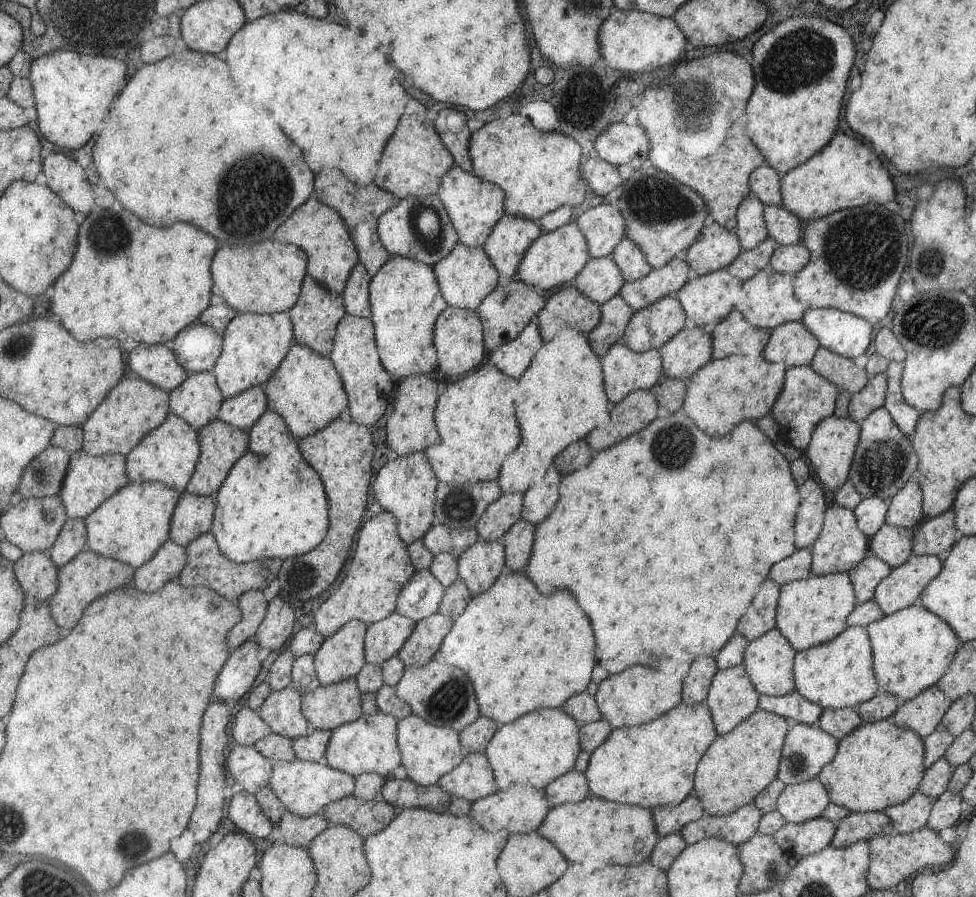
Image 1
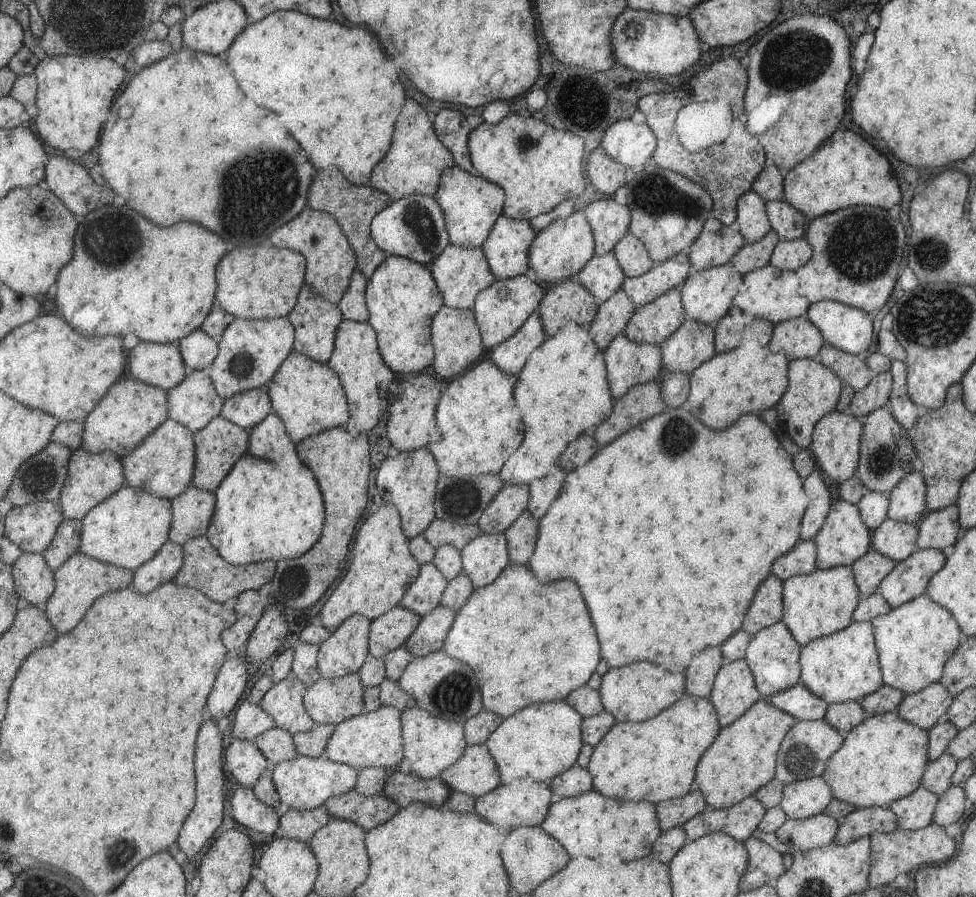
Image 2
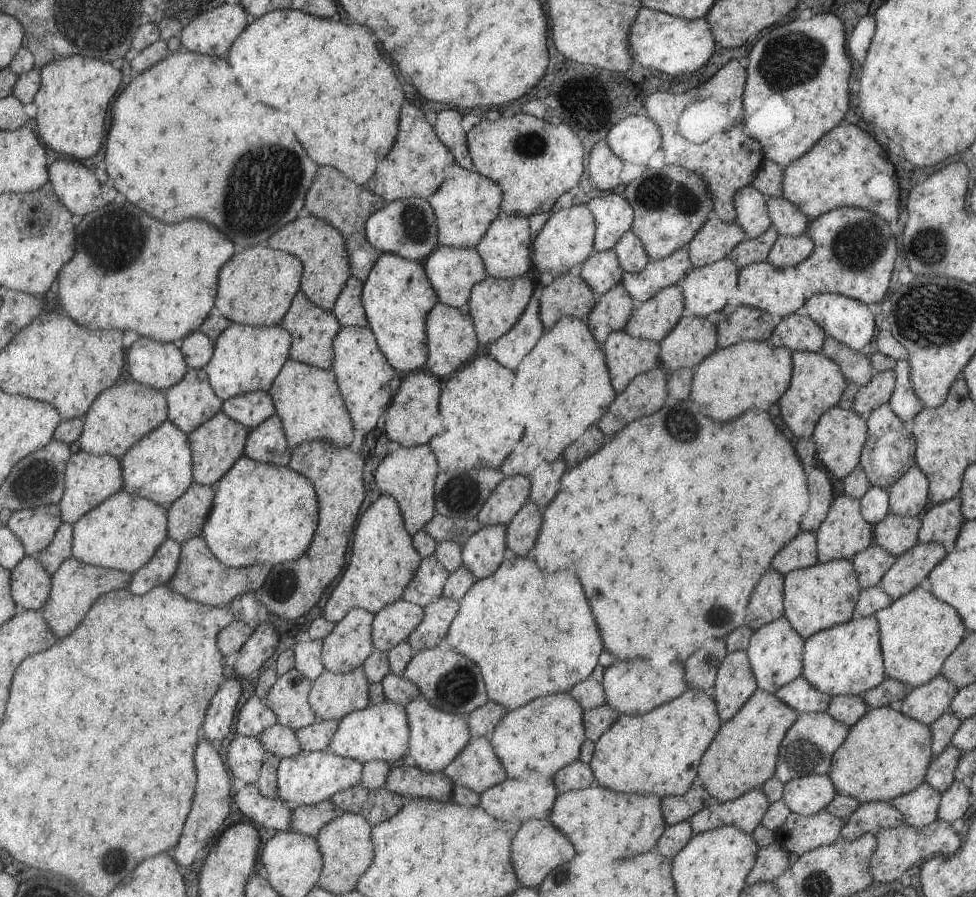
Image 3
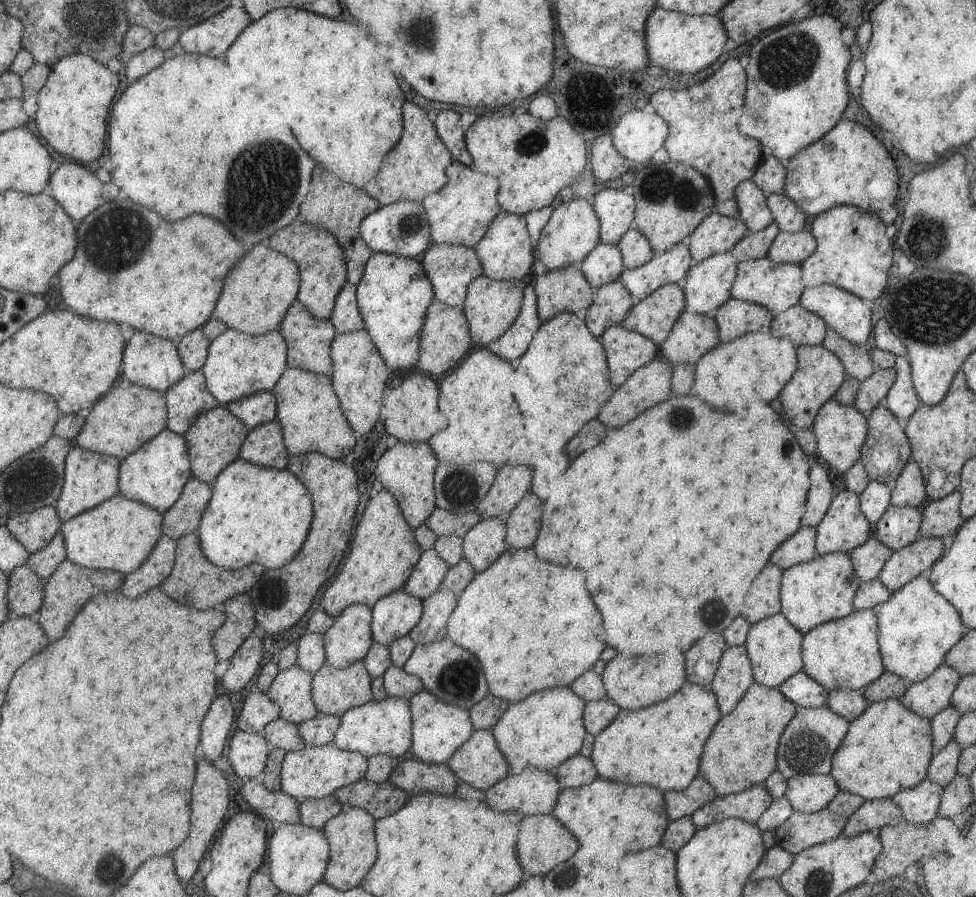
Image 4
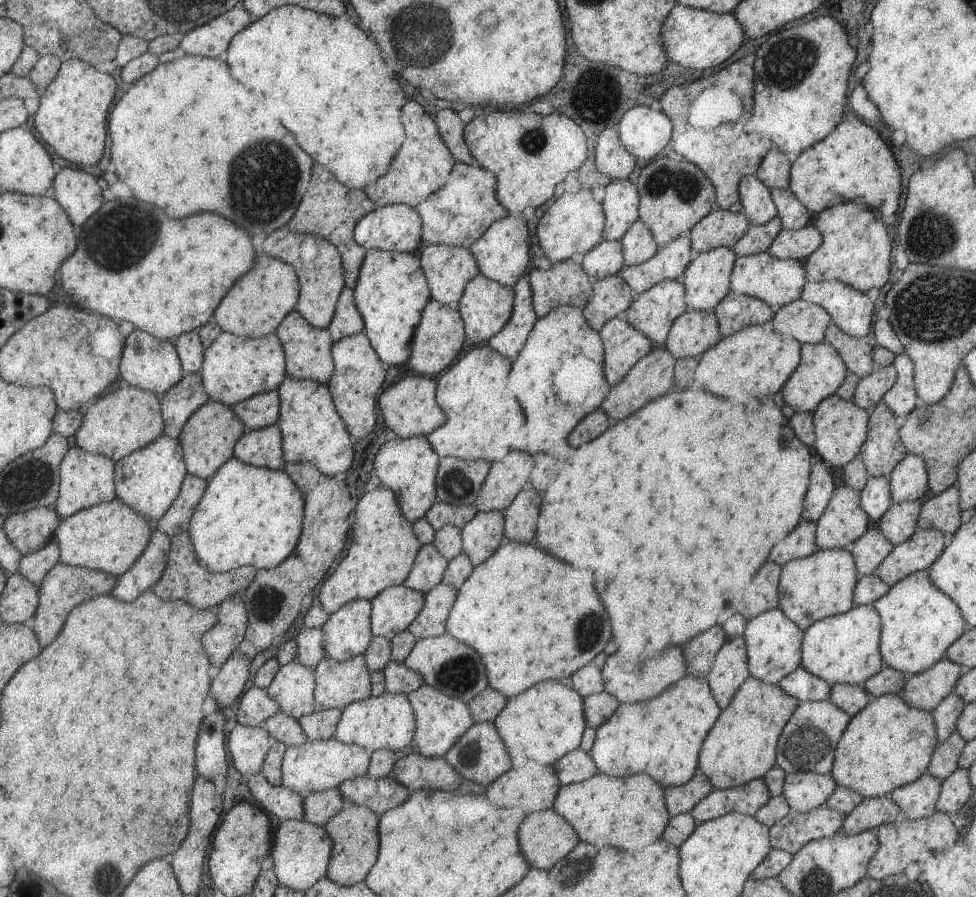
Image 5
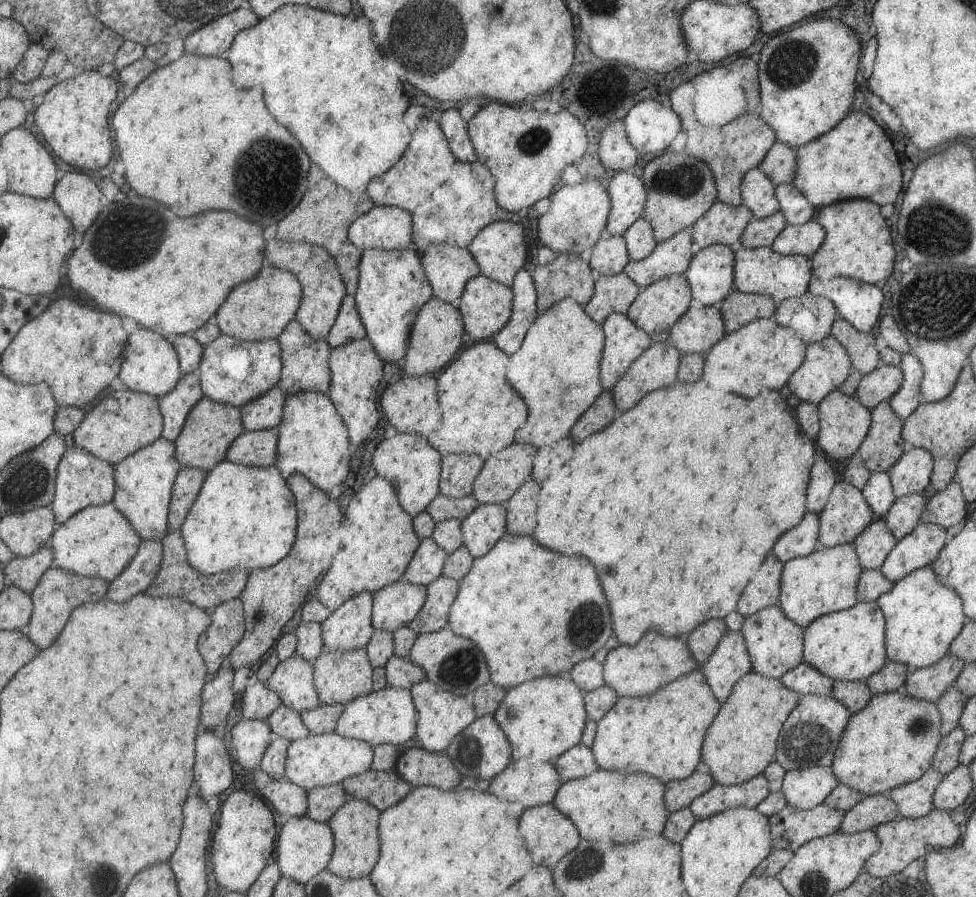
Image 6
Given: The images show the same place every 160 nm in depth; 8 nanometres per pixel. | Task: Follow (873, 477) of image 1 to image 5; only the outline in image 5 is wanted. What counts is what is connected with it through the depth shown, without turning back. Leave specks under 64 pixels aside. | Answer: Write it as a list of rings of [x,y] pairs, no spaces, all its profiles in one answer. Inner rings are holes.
[[[883,400],[868,414],[866,439],[858,453],[869,477],[886,479],[893,467],[907,454],[895,426],[895,416]]]

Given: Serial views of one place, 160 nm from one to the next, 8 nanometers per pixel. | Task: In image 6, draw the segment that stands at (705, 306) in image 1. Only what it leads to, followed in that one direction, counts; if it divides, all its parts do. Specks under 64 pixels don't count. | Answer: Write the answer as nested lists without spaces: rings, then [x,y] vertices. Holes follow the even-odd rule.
[[[709,245],[691,257],[682,275],[689,283],[691,296],[702,305],[718,305],[731,292],[733,284],[734,250],[727,245]]]

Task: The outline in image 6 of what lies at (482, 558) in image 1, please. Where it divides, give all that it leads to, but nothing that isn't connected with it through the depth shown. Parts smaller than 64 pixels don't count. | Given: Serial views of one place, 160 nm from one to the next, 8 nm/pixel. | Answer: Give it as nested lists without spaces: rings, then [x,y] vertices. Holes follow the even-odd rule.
[[[478,504],[477,508],[460,522],[462,545],[473,559],[487,554],[506,533],[504,504]]]

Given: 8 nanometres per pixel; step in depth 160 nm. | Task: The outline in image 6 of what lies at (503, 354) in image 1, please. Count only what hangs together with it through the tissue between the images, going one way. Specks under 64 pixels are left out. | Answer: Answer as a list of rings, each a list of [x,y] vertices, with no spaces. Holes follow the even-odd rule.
[[[519,269],[514,276],[512,285],[512,313],[505,326],[496,332],[491,341],[506,355],[512,355],[521,346],[529,324],[538,315],[536,307],[536,290],[531,275]]]

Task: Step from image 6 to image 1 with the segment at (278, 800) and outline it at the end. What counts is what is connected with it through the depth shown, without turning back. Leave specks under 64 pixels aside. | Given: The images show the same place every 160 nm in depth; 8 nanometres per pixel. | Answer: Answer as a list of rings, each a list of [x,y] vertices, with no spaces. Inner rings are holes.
[[[242,790],[230,800],[229,818],[246,834],[269,838],[273,832],[272,820],[269,820],[256,795]]]

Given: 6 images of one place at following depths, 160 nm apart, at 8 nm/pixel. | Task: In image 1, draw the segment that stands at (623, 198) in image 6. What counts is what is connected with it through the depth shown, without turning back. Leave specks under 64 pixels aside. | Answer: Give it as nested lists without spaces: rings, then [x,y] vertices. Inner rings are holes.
[[[609,202],[585,210],[574,223],[585,239],[591,259],[609,256],[624,237],[623,217]]]

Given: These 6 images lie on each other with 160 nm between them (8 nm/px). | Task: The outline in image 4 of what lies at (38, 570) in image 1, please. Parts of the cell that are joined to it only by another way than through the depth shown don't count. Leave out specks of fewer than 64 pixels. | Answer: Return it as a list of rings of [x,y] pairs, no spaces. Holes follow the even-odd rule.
[[[29,563],[15,568],[10,575],[8,592],[10,608],[19,617],[33,616],[40,612],[46,597],[46,583]]]

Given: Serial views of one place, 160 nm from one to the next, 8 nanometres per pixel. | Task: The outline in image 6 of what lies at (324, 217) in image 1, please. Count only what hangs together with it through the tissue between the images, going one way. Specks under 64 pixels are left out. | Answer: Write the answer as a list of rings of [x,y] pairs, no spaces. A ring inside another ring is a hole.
[[[273,238],[267,244],[267,260],[273,262],[278,269],[289,271],[296,275],[303,291],[299,308],[295,318],[305,331],[314,339],[325,339],[329,329],[336,322],[337,313],[340,310],[340,302],[345,296],[344,282],[340,277],[340,271],[336,265],[336,259],[322,246],[308,242],[285,242]]]

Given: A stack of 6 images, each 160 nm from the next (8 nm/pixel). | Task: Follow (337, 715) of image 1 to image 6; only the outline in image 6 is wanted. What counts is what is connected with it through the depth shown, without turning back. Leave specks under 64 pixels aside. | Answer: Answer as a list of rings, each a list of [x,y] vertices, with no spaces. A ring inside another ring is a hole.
[[[364,648],[352,651],[323,651],[312,662],[312,675],[316,693],[323,705],[346,705],[350,700],[365,696],[372,691],[372,666]]]

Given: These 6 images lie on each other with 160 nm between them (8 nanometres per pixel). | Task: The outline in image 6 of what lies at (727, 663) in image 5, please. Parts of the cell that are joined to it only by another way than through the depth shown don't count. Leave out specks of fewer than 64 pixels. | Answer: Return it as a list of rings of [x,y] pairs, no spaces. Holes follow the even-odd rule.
[[[726,631],[699,669],[717,702],[724,703],[731,694],[733,683],[752,670],[741,631]]]

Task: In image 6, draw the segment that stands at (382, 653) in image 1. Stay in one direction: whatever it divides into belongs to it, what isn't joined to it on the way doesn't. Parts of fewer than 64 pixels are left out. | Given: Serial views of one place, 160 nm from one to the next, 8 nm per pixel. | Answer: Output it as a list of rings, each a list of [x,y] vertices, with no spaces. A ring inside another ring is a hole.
[[[405,580],[388,584],[372,593],[371,624],[375,631],[392,633],[408,626],[426,597],[426,586]]]

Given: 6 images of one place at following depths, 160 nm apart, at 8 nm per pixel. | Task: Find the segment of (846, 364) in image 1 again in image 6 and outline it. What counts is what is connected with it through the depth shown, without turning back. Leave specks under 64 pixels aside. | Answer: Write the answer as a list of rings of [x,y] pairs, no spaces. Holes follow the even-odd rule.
[[[837,317],[830,328],[830,335],[843,346],[851,366],[862,375],[869,374],[877,368],[880,358],[874,346],[874,338],[871,333],[862,333],[841,317]]]

